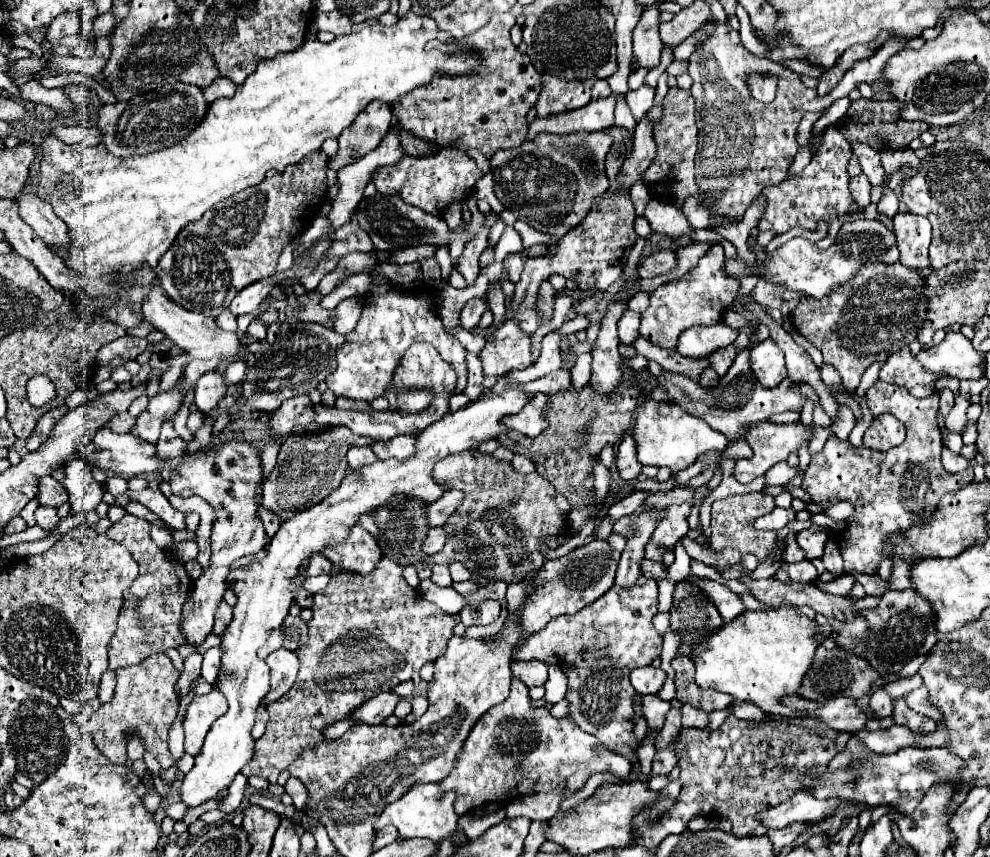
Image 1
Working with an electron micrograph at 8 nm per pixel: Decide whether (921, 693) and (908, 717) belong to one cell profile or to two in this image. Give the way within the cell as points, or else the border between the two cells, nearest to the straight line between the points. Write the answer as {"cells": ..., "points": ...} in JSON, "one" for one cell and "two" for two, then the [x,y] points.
{"cells":"two","points":[[904,696],[906,704],[911,709],[938,722]]}

